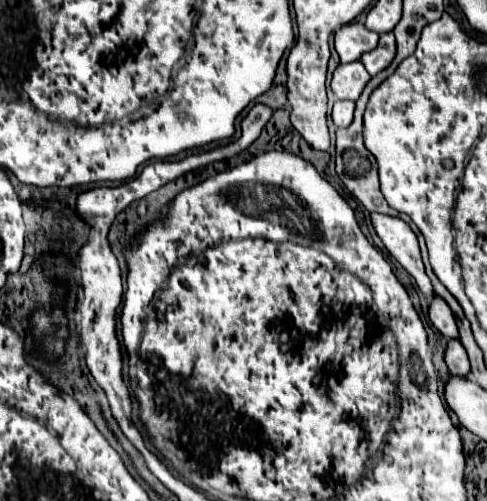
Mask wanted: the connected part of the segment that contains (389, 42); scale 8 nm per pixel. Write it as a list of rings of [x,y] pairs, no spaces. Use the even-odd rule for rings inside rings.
[[[385,33],[381,35],[379,45],[361,57],[361,63],[365,65],[369,75],[377,75],[379,71],[391,65],[393,57],[395,57],[395,37],[393,33]]]

